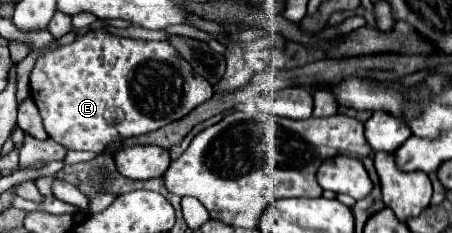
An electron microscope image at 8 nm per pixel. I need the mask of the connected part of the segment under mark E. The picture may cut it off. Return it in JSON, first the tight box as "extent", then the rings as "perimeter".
{"extent":[29,29,213,153],"perimeter":[[[103,29],[87,31],[73,43],[45,53],[35,63],[29,85],[31,97],[43,117],[47,135],[65,149],[95,153],[103,153],[103,149],[117,141],[117,137],[125,139],[165,127],[213,97],[213,87],[209,81],[197,75],[193,67],[189,67],[189,63],[181,59],[167,41],[129,39],[111,35]]]}

